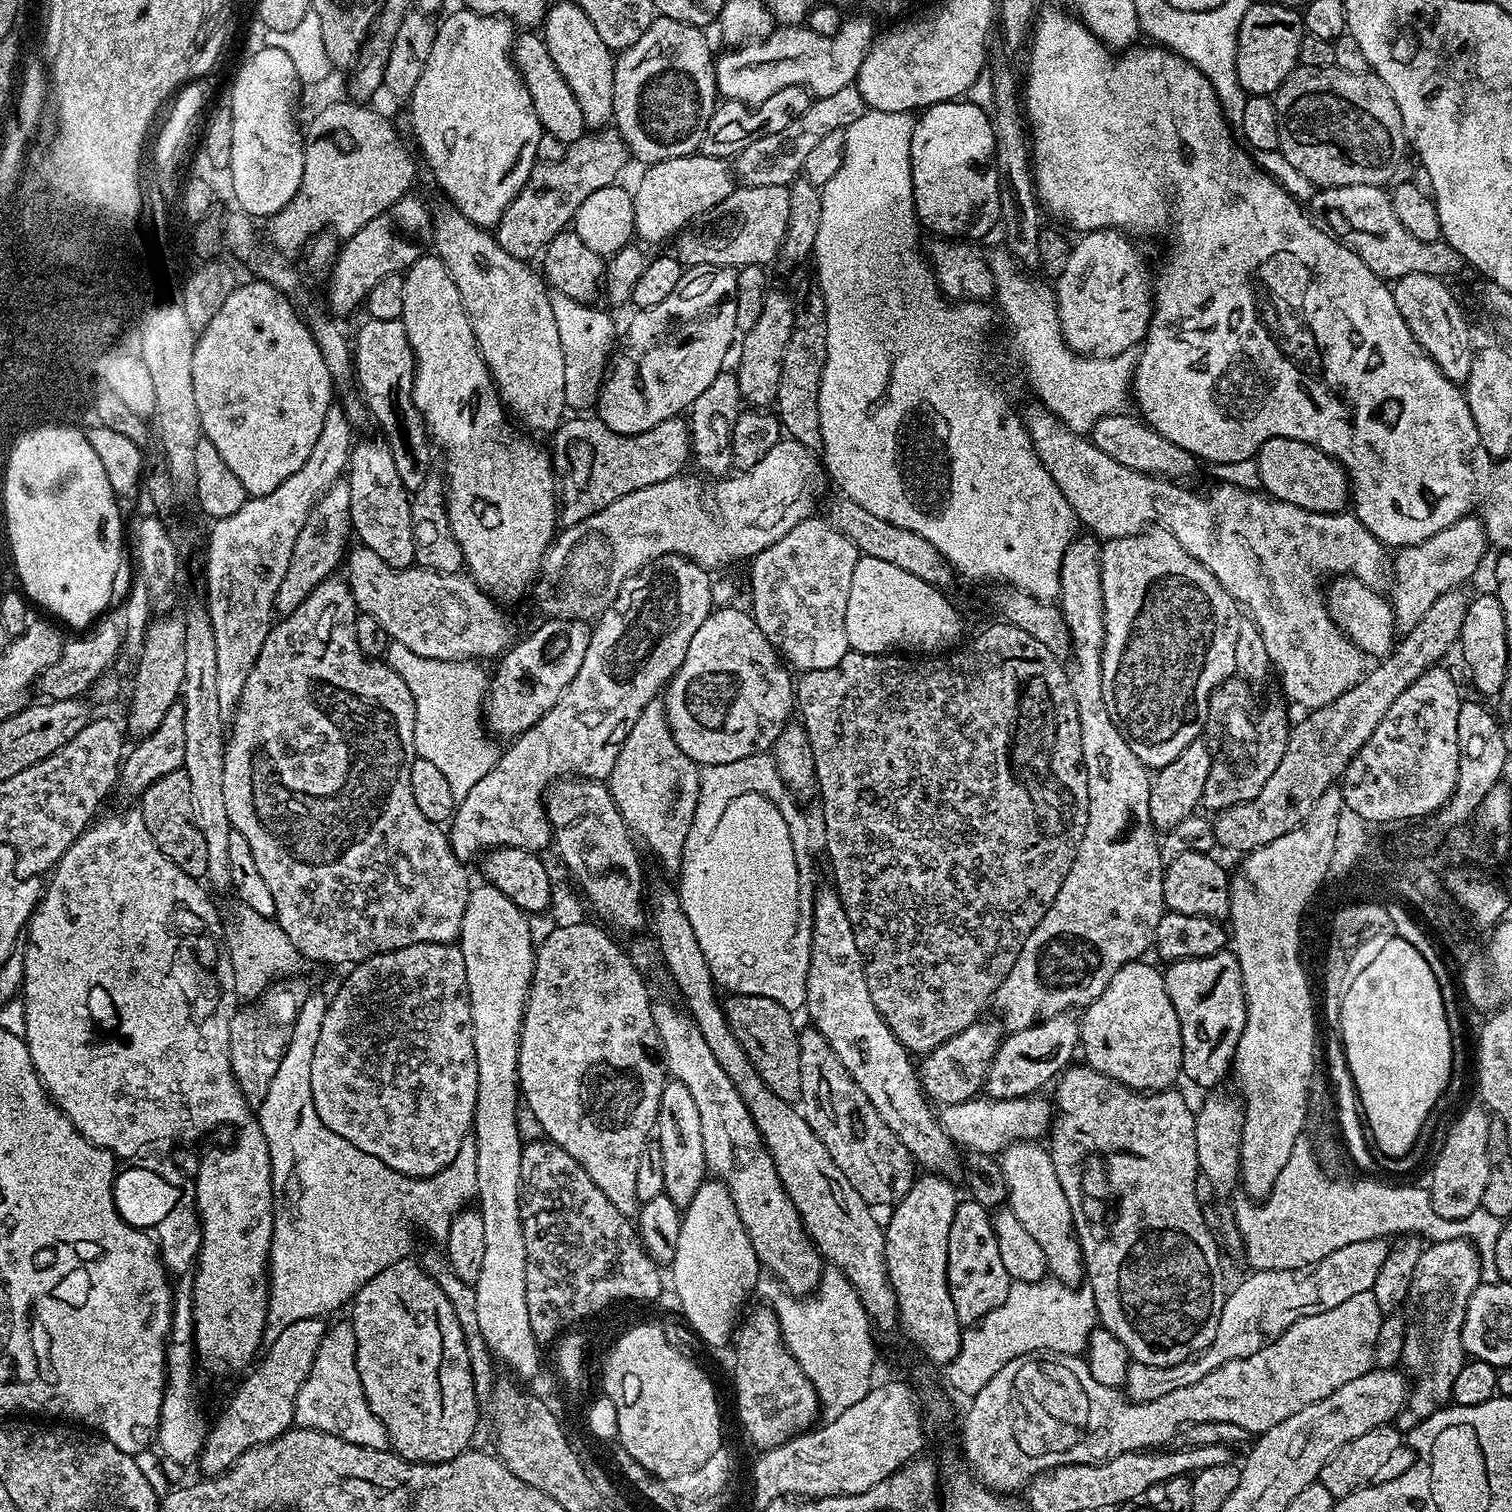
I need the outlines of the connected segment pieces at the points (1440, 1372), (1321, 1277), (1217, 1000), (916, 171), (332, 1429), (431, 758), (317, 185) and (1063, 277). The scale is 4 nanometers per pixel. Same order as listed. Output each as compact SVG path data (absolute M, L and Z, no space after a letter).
M1438 1240L1429 1243L1418 1258L1418 1266L1414 1270L1414 1278L1410 1282L1410 1290L1406 1301L1406 1334L1402 1346L1402 1368L1410 1377L1411 1388L1408 1402L1403 1412L1396 1417L1395 1427L1407 1430L1434 1414L1439 1408L1451 1401L1454 1378L1458 1378L1458 1370L1466 1362L1464 1343L1462 1342L1462 1322L1466 1318L1466 1306L1470 1294L1482 1283L1480 1275L1480 1255L1467 1240Z
M1387 1239L1352 1242L1350 1246L1342 1246L1342 1250L1334 1250L1334 1254L1307 1270L1249 1271L1249 1276L1233 1292L1231 1289L1225 1295L1222 1318L1218 1318L1218 1334L1206 1350L1174 1366L1129 1363L1122 1385L1123 1395L1136 1404L1149 1404L1154 1402L1154 1398L1182 1390L1182 1386L1194 1386L1194 1382L1202 1382L1202 1378L1218 1370L1218 1366L1262 1350L1265 1344L1281 1336L1294 1322L1310 1314L1334 1310L1334 1306L1354 1298L1354 1294L1371 1292L1374 1278L1378 1278L1378 1270L1382 1270L1389 1251Z
M1231 951L1215 952L1209 956L1202 958L1194 958L1193 960L1174 960L1171 961L1163 969L1164 981L1166 982L1166 994L1170 994L1170 998L1174 1002L1174 1010L1178 1014L1178 1026L1182 1030L1182 1066L1184 1067L1183 1075L1189 1076L1194 1083L1200 1088L1208 1088L1204 1090L1212 1090L1216 1083L1223 1078L1224 1075L1229 1075L1232 1062L1236 1058L1236 1047L1242 1038L1242 1030L1246 1026L1246 1002L1244 1001L1244 983L1242 982L1242 970L1237 962L1235 955Z
M957 98L930 105L915 117L910 170L916 219L940 238L976 242L1000 220L994 130L987 111Z
M351 1323L336 1324L327 1329L322 1338L322 1344L318 1346L318 1354L314 1354L314 1366L310 1366L310 1374L306 1374L306 1382L302 1382L302 1390L298 1390L298 1398L296 1399L296 1418L295 1423L302 1428L313 1428L319 1432L326 1434L334 1434L338 1438L342 1438L346 1442L354 1442L358 1446L366 1446L370 1450L385 1450L389 1447L388 1435L386 1434L386 1426L382 1426L382 1422L370 1410L370 1406L366 1402L366 1394L362 1390L362 1378L358 1378L358 1366L356 1365L356 1339L354 1338L354 1330Z
M397 640L388 645L386 663L400 675L406 686L410 686L410 694L414 698L416 756L426 762L434 762L434 766L438 766L450 781L450 790L454 790L456 797L463 798L474 782L496 765L501 754L501 749L496 748L497 741L488 740L486 720L482 715L490 687L489 673L484 673L479 663L470 660L424 658Z
M336 100L333 104L328 104L312 121L309 122L308 128L306 124L306 135L303 137L304 141L304 165L302 166L302 182L298 186L298 190L294 194L294 198L290 203L281 208L279 212L271 217L272 223L272 240L271 243L277 249L289 250L288 248L303 249L305 245L311 241L313 236L319 236L325 230L332 229L335 235L340 238L347 238L352 236L358 230L362 230L362 226L366 226L366 222L370 222L370 218L378 218L378 214L382 214L382 210L386 210L390 206L394 206L394 202L398 202L403 196L409 195L413 191L412 179L416 176L416 160L412 157L410 149L404 145L402 137L396 133L396 128L383 116L380 112L375 112L372 108L363 108L363 103L352 102L356 104L347 104L344 100Z
M1115 228L1085 232L1079 239L1072 244L1066 270L1054 280L1056 318L1064 345L1085 358L1117 356L1135 349L1148 334L1154 307L1154 288L1144 273L1143 254Z

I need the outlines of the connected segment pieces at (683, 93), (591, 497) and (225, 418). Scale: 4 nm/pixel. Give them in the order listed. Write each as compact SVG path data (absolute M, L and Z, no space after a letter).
M660 16L646 30L646 34L642 34L642 38L634 42L634 46L624 49L616 56L612 119L629 153L635 159L637 156L642 162L641 165L690 156L699 149L702 134L706 134L706 126L718 103L714 51L712 52L704 35L693 24L683 24Z
M576 414L576 417L565 419L551 437L550 455L552 467L558 481L558 520L564 528L574 526L610 506L610 502L618 502L626 494L634 494L634 490L642 490L646 486L654 486L658 482L673 480L685 470L684 463L690 460L690 429L687 419L677 418L658 422L650 430L633 436L623 436L610 426L606 426L595 415Z
M257 278L252 282L235 287L208 324L199 329L192 359L194 403L198 405L203 439L214 442L214 450L234 470L249 497L278 490L290 474L301 468L302 462L310 458L314 442L318 442L326 414L334 406L334 383L312 331L297 315L288 297L274 285Z

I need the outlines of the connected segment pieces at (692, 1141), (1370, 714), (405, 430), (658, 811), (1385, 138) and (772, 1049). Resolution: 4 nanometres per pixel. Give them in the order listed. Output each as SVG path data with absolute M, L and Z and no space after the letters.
M669 1079L665 1083L660 1095L656 1128L662 1150L663 1177L665 1178L662 1192L670 1198L670 1202L674 1202L676 1208L683 1210L690 1206L690 1202L694 1202L694 1194L698 1194L698 1190L704 1185L708 1163L706 1154L702 1150L702 1121L698 1118L698 1106L690 1090L686 1090L682 1082Z
M1453 590L1442 594L1442 598L1438 598L1438 602L1434 602L1434 606L1430 606L1430 610L1426 610L1426 614L1422 614L1422 622L1418 622L1413 628L1407 629L1403 633L1404 641L1401 639L1390 655L1376 664L1377 668L1373 672L1371 669L1363 680L1360 680L1346 694L1336 698L1334 702L1321 708L1313 708L1304 714L1297 724L1295 721L1288 733L1286 752L1283 754L1281 762L1278 762L1278 767L1270 776L1269 781L1262 786L1259 794L1250 802L1238 803L1233 807L1221 809L1217 813L1218 818L1212 824L1217 845L1222 848L1224 846L1238 850L1240 854L1246 854L1256 848L1261 848L1262 845L1268 845L1276 838L1282 837L1304 823L1306 817L1311 814L1317 804L1318 798L1343 777L1349 762L1356 756L1356 752L1369 740L1370 734L1374 734L1374 730L1382 722L1382 718L1386 718L1386 710L1390 710L1390 706L1398 698L1398 694L1402 694L1402 690L1410 687L1425 670L1439 665L1443 661L1440 659L1451 648L1453 651L1454 645L1460 639L1462 622L1466 618L1469 599L1469 593L1464 593L1464 590Z
M365 319L365 324L354 334L354 367L359 391L368 404L371 419L380 423L382 439L393 454L398 475L406 488L418 489L432 463L433 445L430 443L424 415L416 408L412 397L412 383L416 377L416 359L406 334L403 319Z
M654 699L644 707L642 714L638 714L638 722L634 722L630 734L620 744L614 770L606 781L608 793L614 798L624 823L639 839L641 836L645 846L672 870L679 869L682 846L686 842L686 834L690 834L690 822L694 822L694 810L698 806L699 772L696 763L678 750L678 742L674 742L672 737L664 705L659 699Z
M1298 66L1294 69L1293 72L1287 76L1282 82L1282 86L1278 89L1278 91L1274 94L1274 99L1276 102L1276 113L1278 114L1278 138L1280 139L1280 147L1278 149L1279 155L1284 155L1284 160L1289 164L1290 167L1293 168L1296 172L1301 172L1302 175L1305 176L1306 179L1309 180L1310 183L1316 184L1315 186L1319 186L1320 188L1337 188L1338 186L1358 186L1359 184L1378 184L1381 186L1387 185L1387 180L1391 178L1392 175L1396 172L1396 167L1399 166L1400 163L1404 160L1404 148L1406 152L1406 137L1404 134L1404 127L1402 126L1402 114L1398 110L1398 106L1394 102L1394 98L1392 97L1392 91L1387 88L1386 85L1378 79L1378 77L1374 74L1350 74L1346 70L1342 70L1341 68L1337 68L1335 66L1331 68L1306 68L1303 66Z
M732 994L727 999L723 1001L726 1022L734 1038L738 1038L738 1046L746 1050L746 1058L754 1062L758 1078L762 1078L762 1082L766 1082L766 1086L771 1092L778 1094L778 1098L782 1098L787 1104L795 1105L802 1094L802 1074L798 1067L798 1024L792 1021L795 1020L793 1013L778 1006L774 998Z

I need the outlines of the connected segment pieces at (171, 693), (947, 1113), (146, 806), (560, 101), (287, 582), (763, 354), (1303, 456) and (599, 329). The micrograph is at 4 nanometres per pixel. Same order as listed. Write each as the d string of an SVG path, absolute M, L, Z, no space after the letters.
M158 615L145 630L145 642L142 644L142 658L134 666L136 672L132 676L132 701L128 704L128 724L126 720L126 732L129 737L139 738L149 736L158 728L162 718L166 716L166 710L178 703L180 687L186 678L186 626L183 615L160 616Z
M1033 1094L1014 1098L1013 1100L993 1100L991 1098L973 1098L961 1104L946 1104L939 1109L938 1119L944 1132L957 1146L963 1145L965 1149L999 1154L1009 1148L1017 1140L1039 1141L1040 1135L1049 1131L1054 1120L1054 1104L1051 1099L1043 1100L1043 1095Z
M185 772L162 774L158 782L154 782L138 797L138 807L146 822L146 830L150 830L154 842L158 842L158 850L178 866L188 876L207 877L206 841L194 820L193 803L190 800L190 779Z
M532 30L521 31L515 37L510 55L516 71L524 79L541 129L554 134L554 138L559 138L566 145L581 140L586 134L582 109L578 107L578 98L574 98L574 90L566 86L566 78L562 78L558 66L554 66L554 58L550 58L550 50L546 50L543 35Z
M339 478L324 492L320 500L312 507L310 514L306 518L306 524L302 526L302 530L298 534L298 538L294 542L294 550L290 554L290 566L286 570L286 578L282 578L282 586L278 586L278 594L276 595L275 611L281 617L290 615L294 610L298 610L298 606L302 606L302 602L306 602L306 598L323 580L329 579L333 575L332 572L336 568L336 562L341 561L342 555L345 553L348 536L350 538L350 529L352 527L352 519L350 518L350 486L347 479Z
M775 290L765 292L762 315L758 318L758 322L754 322L754 326L750 326L748 332L743 333L742 339L739 341L740 365L735 365L734 368L736 381L740 387L741 401L753 409L767 409L776 399L786 342L790 342L790 334L794 330L793 303L793 297L789 293L787 296L786 293L775 292Z
M1265 440L1260 445L1259 452L1254 457L1258 466L1258 474L1260 475L1260 485L1263 491L1267 493L1273 500L1281 500L1287 504L1293 504L1294 506L1302 506L1306 510L1314 510L1315 512L1343 512L1345 511L1346 505L1350 500L1350 481L1348 473L1345 472L1343 464L1336 459L1335 456L1328 456L1322 450L1318 450L1314 446L1310 446L1306 442L1298 442L1297 440Z
M557 292L551 293L550 298L566 361L566 406L576 408L574 410L589 409L595 405L599 395L599 388L618 338L618 328L616 332L616 324L606 312L590 310L591 307Z

